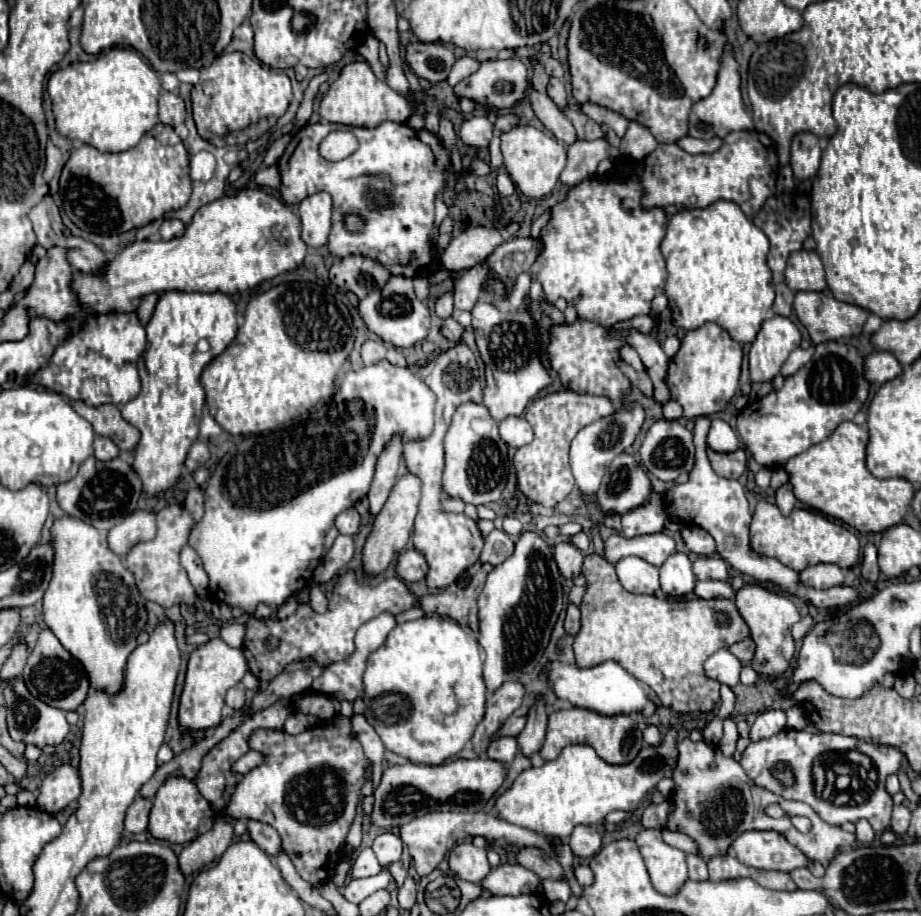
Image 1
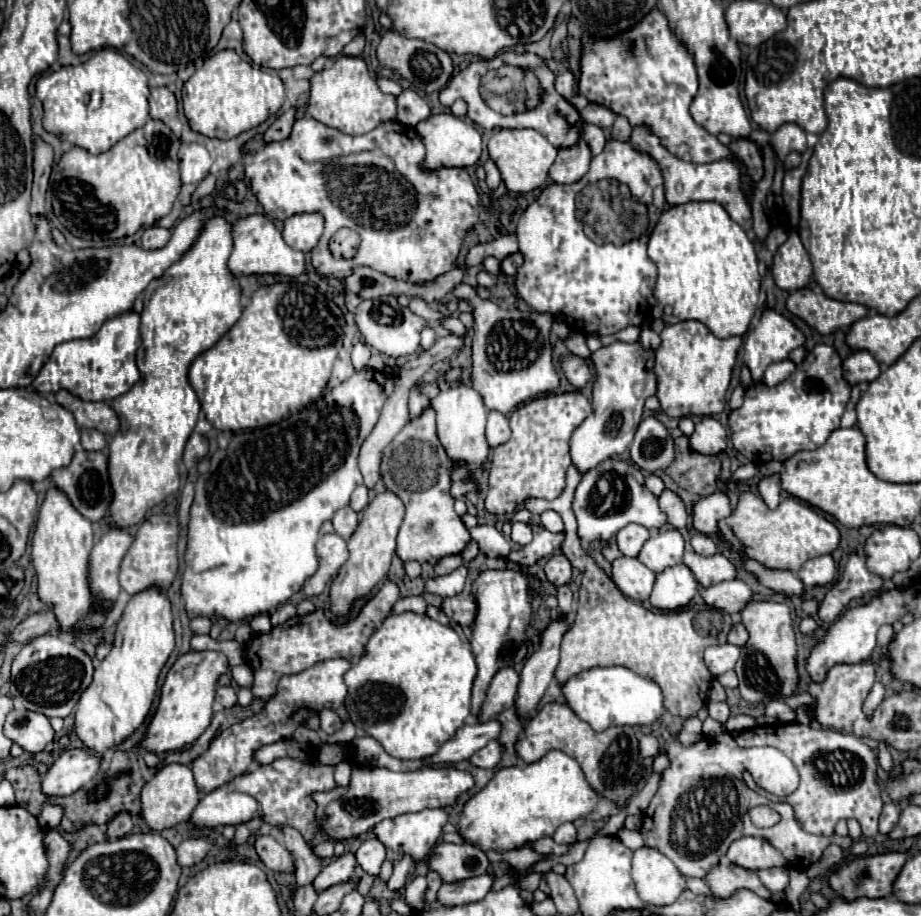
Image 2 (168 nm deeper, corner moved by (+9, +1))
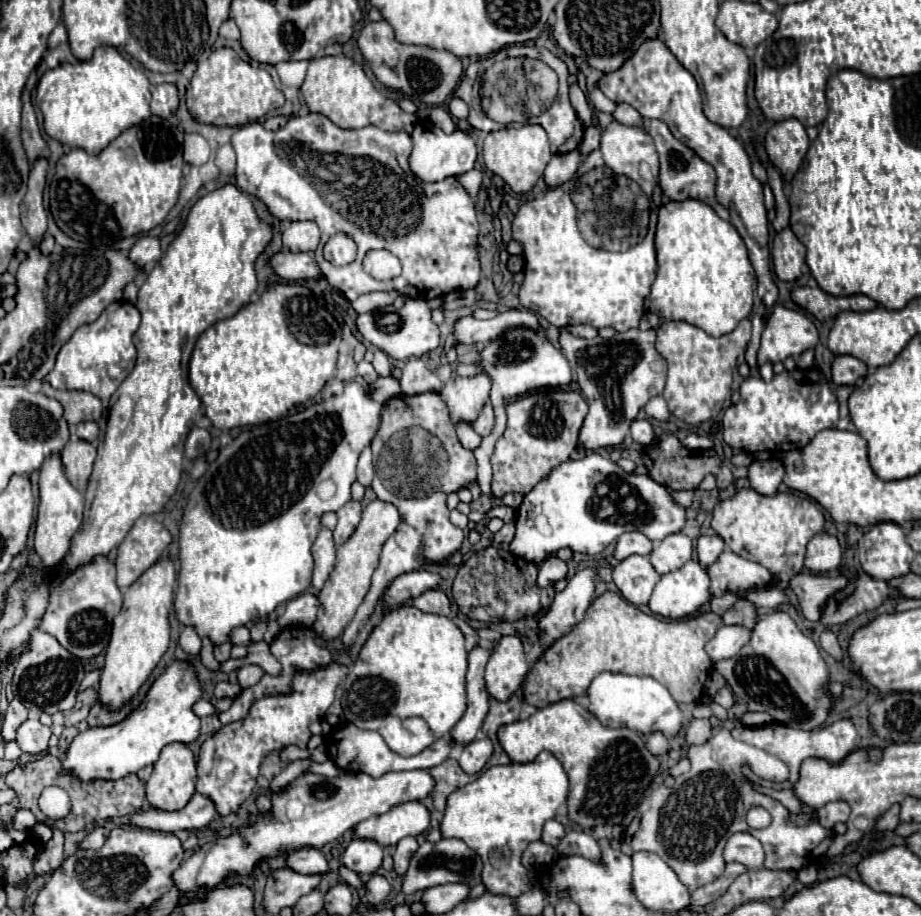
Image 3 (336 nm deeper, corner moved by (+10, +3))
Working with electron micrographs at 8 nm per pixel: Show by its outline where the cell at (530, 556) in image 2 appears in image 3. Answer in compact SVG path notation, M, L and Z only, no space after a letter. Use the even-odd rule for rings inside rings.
M589 453L579 461L569 459L557 465L537 487L533 487L523 497L523 503L517 509L515 517L517 533L509 549L513 555L539 565L561 547L569 547L571 551L583 555L597 555L625 531L639 531L651 541L661 541L671 533L679 533L685 527L685 521L685 507L675 503L667 487L659 485L649 475L625 473L617 463L601 457L599 453ZM603 485L605 491L599 493L599 487ZM625 497L637 497L637 515L633 513L619 517L615 523L611 523L607 517L599 519L599 507L613 507L613 511L601 511L601 515L613 515L615 507Z

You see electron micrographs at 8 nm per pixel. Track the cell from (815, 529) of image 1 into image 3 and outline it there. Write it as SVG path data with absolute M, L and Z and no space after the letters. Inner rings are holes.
M741 489L733 497L719 501L713 507L711 519L711 527L717 531L717 535L723 537L725 545L731 551L773 571L777 579L777 585L773 587L777 589L785 589L789 579L803 569L805 545L815 533L821 533L825 529L823 525L825 517L817 509L817 505L791 491L765 497L753 489Z

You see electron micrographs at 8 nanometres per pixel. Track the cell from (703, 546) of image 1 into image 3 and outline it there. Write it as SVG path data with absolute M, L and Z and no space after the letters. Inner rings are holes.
M703 535L697 541L697 555L699 555L699 563L707 569L709 565L713 565L717 561L717 557L723 553L725 549L725 541L719 535Z

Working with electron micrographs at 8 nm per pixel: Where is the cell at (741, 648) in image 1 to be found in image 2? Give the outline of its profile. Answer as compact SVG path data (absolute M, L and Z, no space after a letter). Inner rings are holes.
M736 623L736 625L732 627L732 631L728 633L728 643L736 645L736 647L744 647L746 641L748 641L748 631L744 629L742 623Z

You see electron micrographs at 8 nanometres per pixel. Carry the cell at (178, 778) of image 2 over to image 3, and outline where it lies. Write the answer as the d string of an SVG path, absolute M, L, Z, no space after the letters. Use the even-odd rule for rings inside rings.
M169 743L161 749L161 755L153 765L153 773L147 781L147 801L151 807L157 807L161 811L177 811L185 807L185 803L195 793L195 781L197 781L195 753L185 743Z

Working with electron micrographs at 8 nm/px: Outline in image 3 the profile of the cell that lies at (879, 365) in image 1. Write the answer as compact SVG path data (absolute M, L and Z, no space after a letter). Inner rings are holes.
M839 355L831 365L831 377L835 385L855 385L857 379L865 377L865 373L867 365L851 355Z

